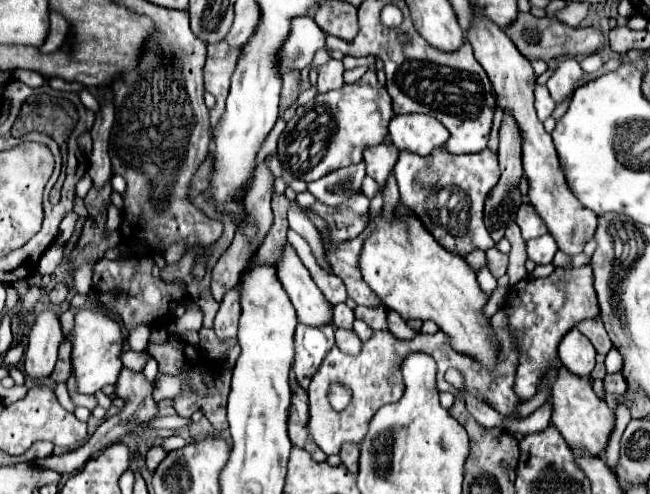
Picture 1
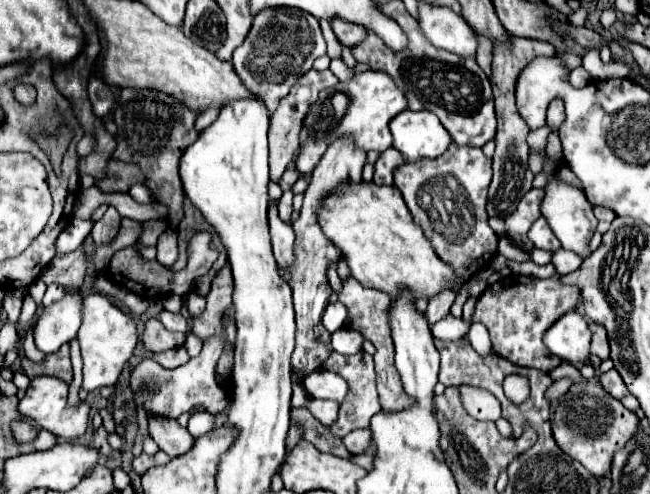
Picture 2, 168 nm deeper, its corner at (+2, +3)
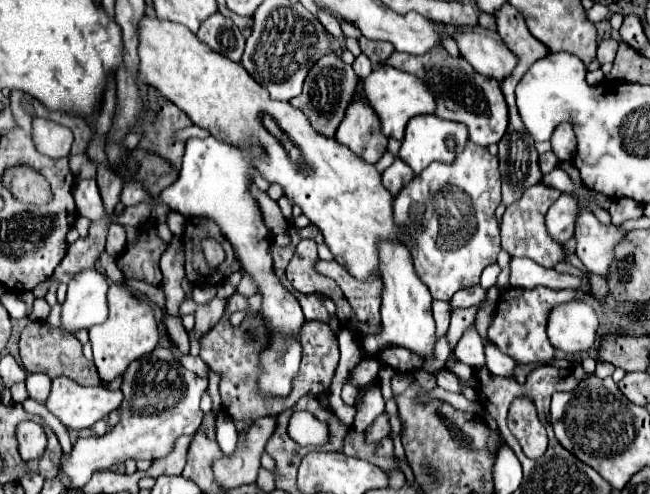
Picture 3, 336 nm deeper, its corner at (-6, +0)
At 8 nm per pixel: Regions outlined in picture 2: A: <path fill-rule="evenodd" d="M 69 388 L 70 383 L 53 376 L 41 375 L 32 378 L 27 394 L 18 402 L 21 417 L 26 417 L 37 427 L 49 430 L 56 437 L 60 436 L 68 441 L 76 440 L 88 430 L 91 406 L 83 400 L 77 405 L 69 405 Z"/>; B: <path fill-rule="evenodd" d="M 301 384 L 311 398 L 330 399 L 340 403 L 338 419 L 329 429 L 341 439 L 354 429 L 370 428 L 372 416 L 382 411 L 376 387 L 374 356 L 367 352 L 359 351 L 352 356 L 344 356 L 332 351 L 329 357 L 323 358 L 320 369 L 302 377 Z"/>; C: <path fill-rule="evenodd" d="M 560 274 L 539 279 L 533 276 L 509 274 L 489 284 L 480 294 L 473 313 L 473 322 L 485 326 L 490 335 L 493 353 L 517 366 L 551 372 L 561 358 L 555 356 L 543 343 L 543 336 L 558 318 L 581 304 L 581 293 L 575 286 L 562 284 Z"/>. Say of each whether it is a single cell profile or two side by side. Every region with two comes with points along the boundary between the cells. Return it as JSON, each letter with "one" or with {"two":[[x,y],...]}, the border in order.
{"A":"one","B":{"two":[[321,368],[338,373],[346,381],[348,390],[340,403]]},"C":"one"}

